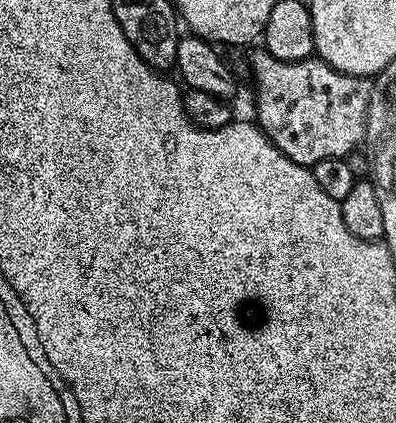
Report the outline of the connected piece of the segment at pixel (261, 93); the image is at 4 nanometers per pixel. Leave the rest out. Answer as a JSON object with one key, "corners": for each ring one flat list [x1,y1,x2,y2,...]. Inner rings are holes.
{"corners":[[265,50,251,54,250,72,254,75,256,123,292,162,313,166,324,158,345,158,363,143,369,79,337,72,317,58,289,64]]}

